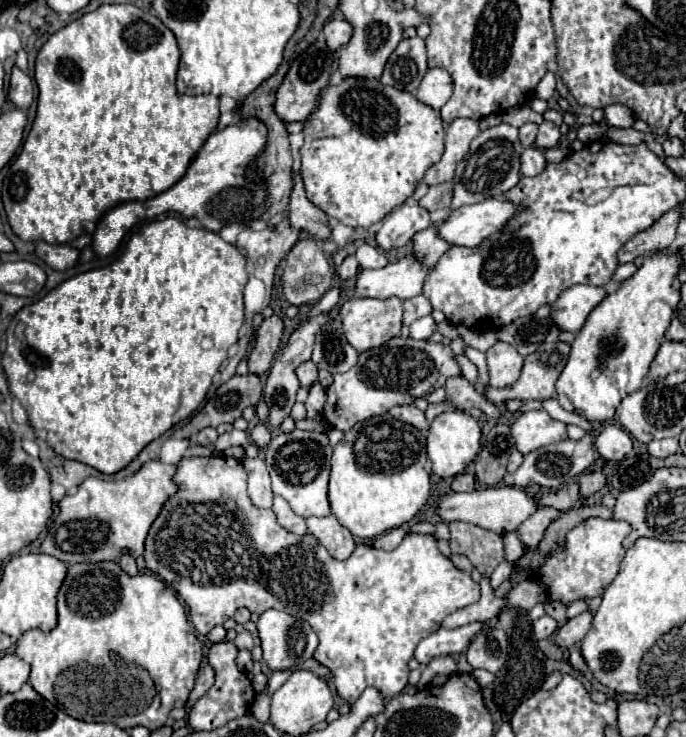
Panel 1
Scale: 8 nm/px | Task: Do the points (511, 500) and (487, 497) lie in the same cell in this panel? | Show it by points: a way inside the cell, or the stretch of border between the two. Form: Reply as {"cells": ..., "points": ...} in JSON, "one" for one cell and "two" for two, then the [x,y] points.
{"cells":"one","points":[[499,496]]}

